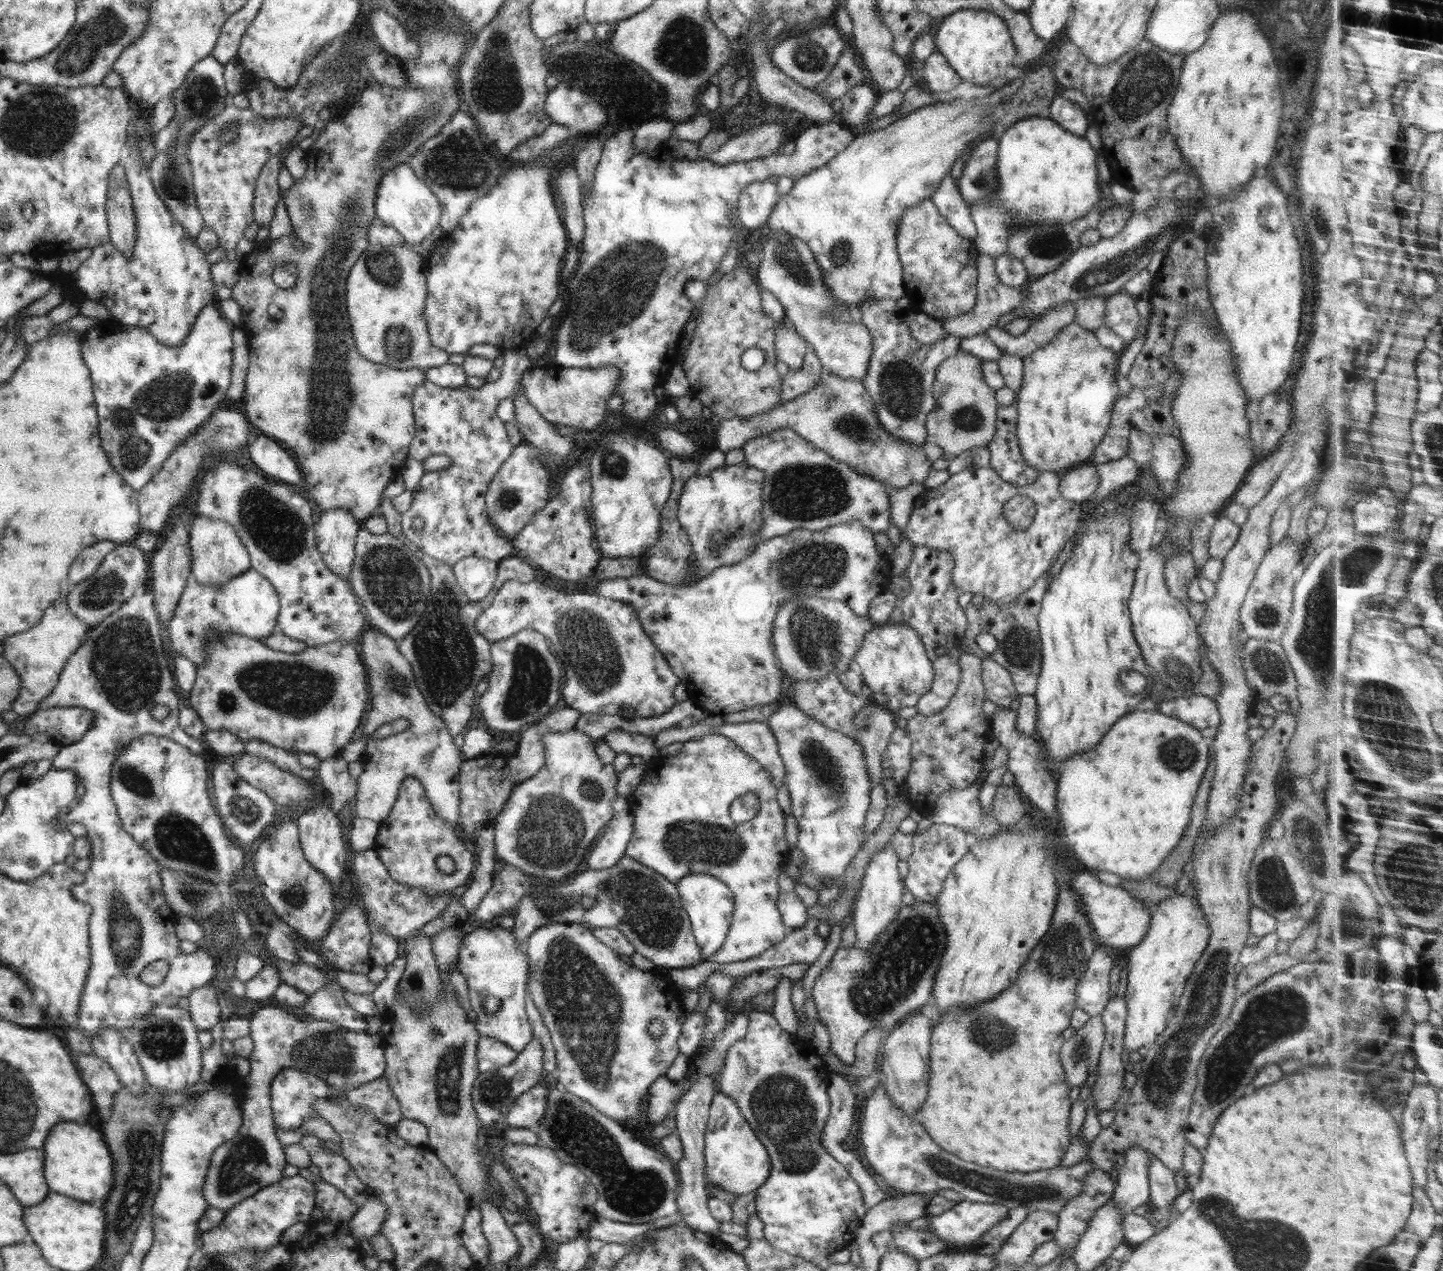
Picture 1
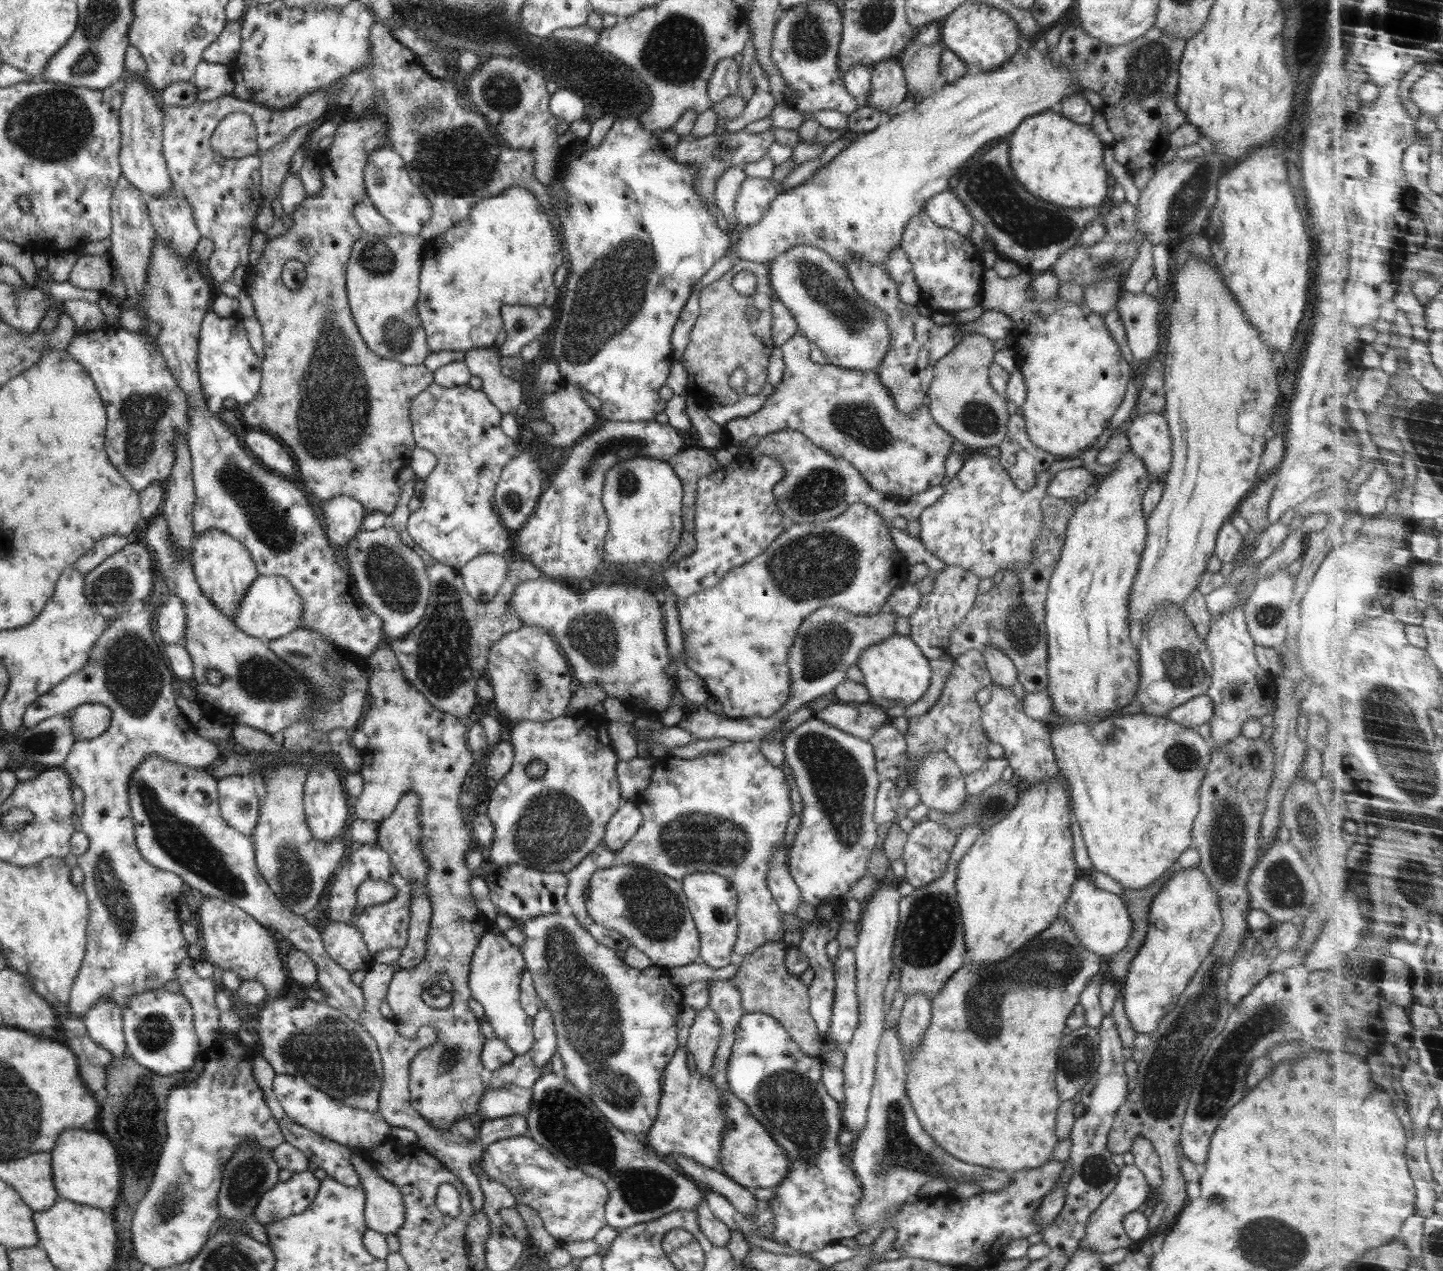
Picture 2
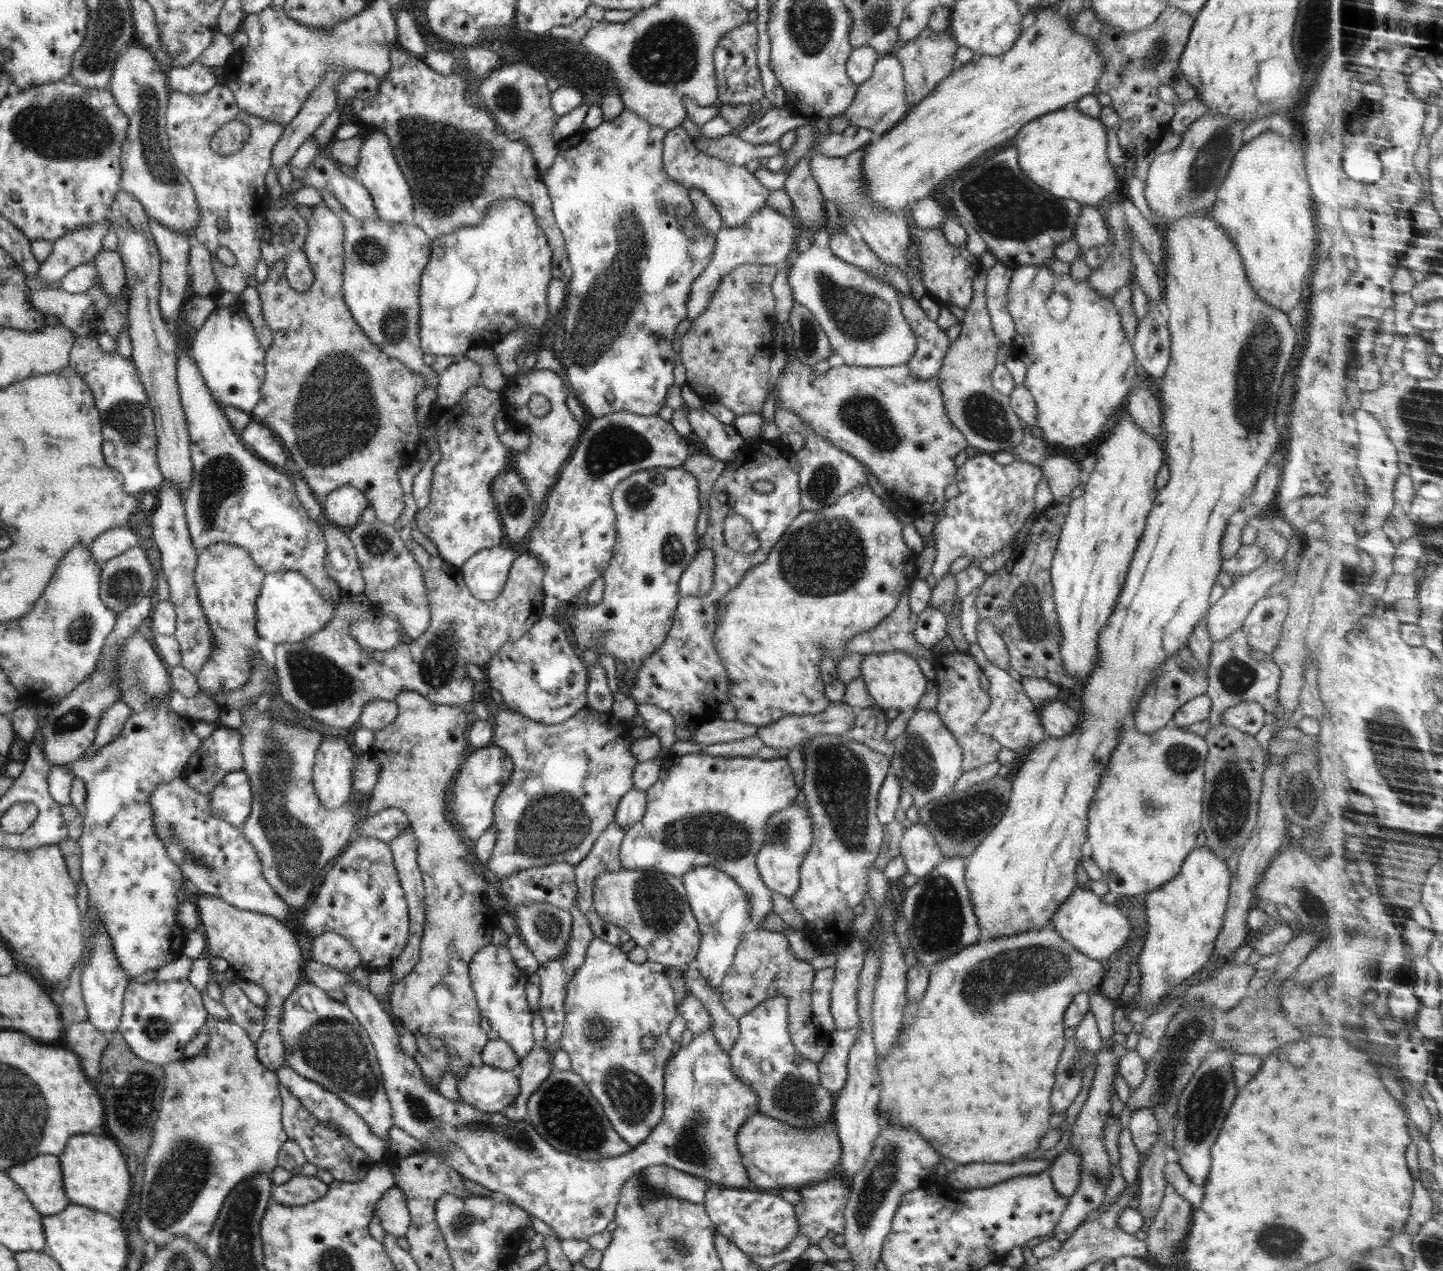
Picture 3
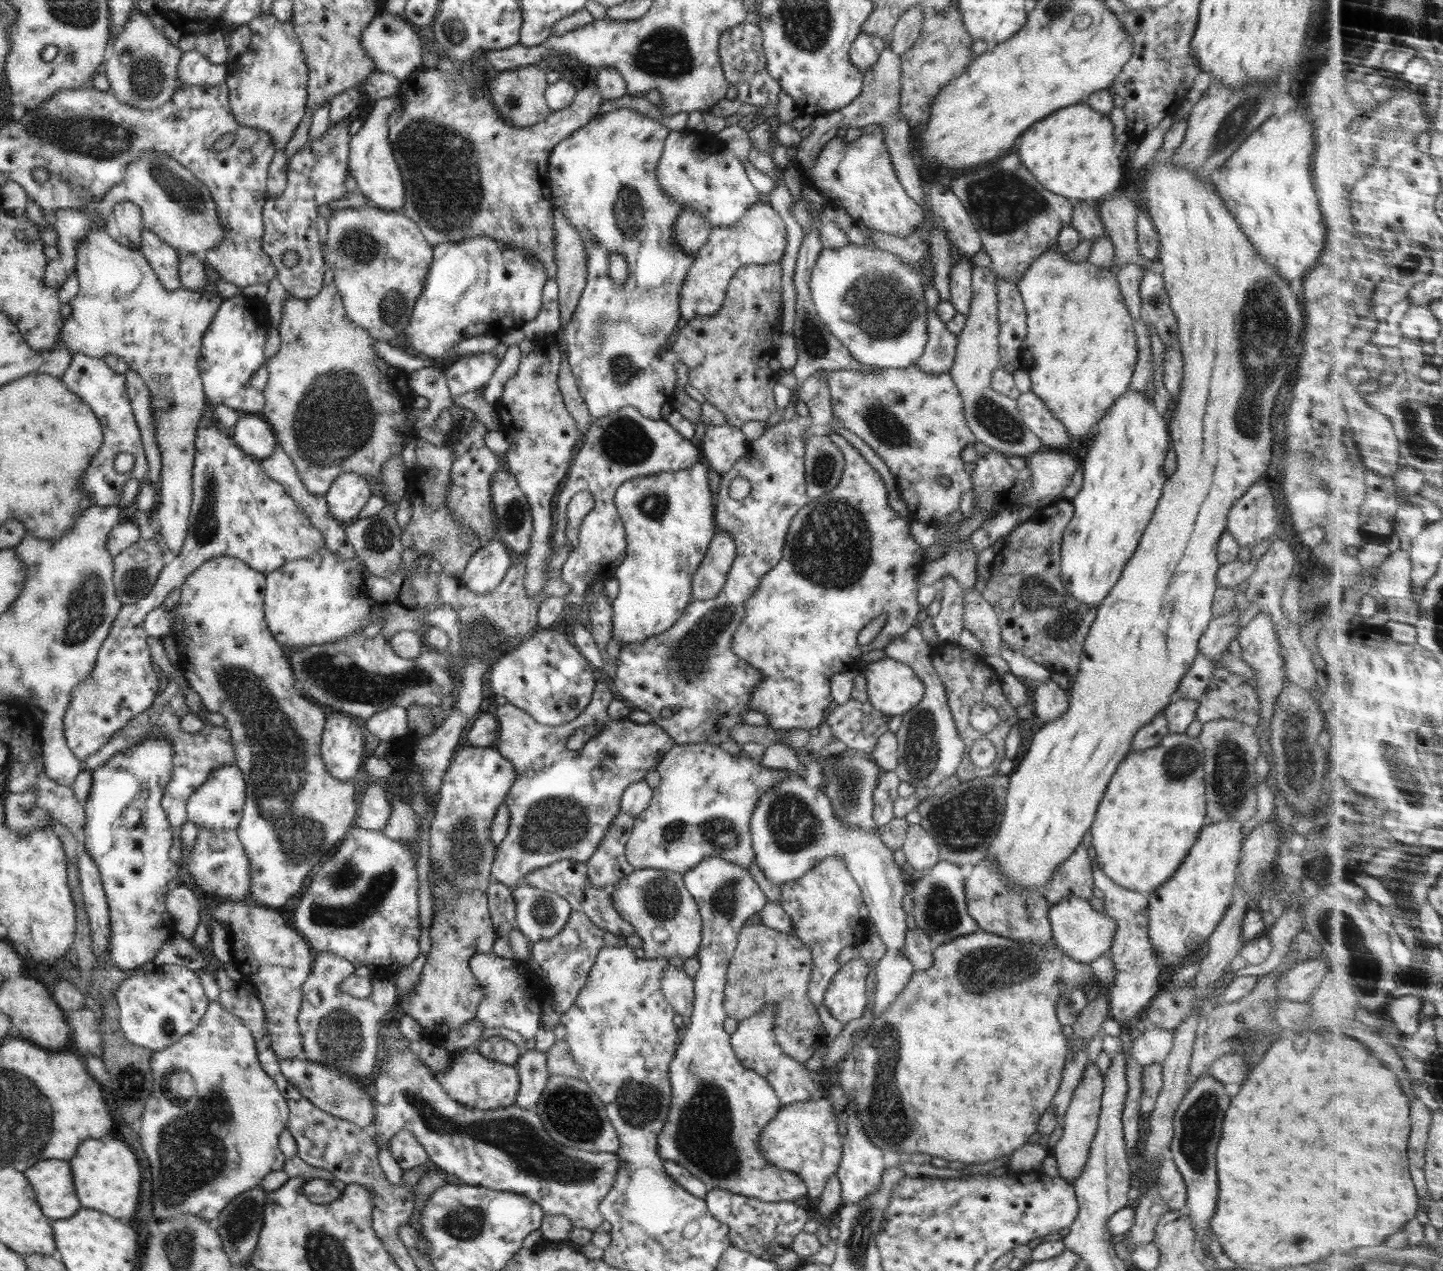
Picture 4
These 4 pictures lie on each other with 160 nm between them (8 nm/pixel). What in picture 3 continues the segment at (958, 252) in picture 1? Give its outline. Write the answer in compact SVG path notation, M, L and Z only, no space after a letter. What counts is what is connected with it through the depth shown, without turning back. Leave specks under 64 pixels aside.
M910 217L910 235L917 242L922 261L921 281L927 294L943 306L951 305L966 309L972 302L973 278L980 272L980 260L971 254L966 245L954 246L944 238L944 232L936 228L918 228Z

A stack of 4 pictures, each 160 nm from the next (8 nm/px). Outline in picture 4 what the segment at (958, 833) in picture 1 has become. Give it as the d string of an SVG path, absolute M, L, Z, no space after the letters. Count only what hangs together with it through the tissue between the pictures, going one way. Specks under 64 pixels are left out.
M911 824L908 827L901 849L906 857L908 870L931 869L941 859L936 839L920 824Z

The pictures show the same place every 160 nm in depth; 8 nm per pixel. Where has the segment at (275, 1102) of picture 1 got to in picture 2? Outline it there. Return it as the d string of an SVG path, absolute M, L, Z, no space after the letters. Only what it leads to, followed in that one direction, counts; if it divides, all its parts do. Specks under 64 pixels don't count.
M276 1074L273 1079L273 1091L284 1109L285 1116L290 1120L362 1154L372 1147L380 1146L382 1141L390 1137L391 1126L380 1113L348 1106L318 1090L301 1076Z

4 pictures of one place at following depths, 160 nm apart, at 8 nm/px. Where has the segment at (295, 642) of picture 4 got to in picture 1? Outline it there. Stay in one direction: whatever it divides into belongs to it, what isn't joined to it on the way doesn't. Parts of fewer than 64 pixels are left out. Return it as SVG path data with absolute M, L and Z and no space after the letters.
M250 568L245 573L231 578L221 587L199 583L184 587L175 607L173 617L167 622L167 648L183 654L197 667L207 659L205 642L215 634L234 632L264 640L273 634L277 625L280 601L272 583L259 572Z

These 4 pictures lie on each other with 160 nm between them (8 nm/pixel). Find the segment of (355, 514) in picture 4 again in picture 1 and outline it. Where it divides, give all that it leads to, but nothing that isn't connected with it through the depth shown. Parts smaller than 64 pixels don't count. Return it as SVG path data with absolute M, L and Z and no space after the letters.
M338 508L324 510L319 518L313 529L322 560L336 576L348 579L362 522Z

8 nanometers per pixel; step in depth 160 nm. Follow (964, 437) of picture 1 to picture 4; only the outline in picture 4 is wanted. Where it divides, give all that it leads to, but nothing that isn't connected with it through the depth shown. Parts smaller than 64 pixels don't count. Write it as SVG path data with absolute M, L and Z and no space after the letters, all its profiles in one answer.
M973 267L971 273L972 300L966 323L962 332L957 337L956 356L950 367L949 375L960 391L964 414L967 425L976 437L976 442L986 444L991 450L999 450L1004 454L1024 456L1046 449L1045 444L1022 422L1018 412L1017 399L1000 394L991 387L991 378L996 367L1002 363L999 359L998 334L1000 334L1000 323L998 323L998 297L996 285L994 284L996 274L988 267Z

